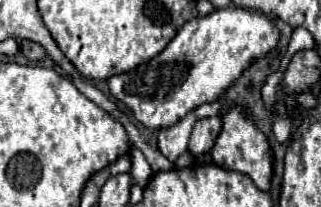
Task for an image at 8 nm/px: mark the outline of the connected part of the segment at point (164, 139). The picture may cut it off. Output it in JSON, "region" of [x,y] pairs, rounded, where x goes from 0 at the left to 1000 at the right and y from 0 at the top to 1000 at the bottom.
{"region":[[[667,488],[667,498],[642,498],[623,507],[617,527],[592,536],[579,565],[567,565],[555,594],[542,594],[536,614],[511,614],[492,652],[492,720],[498,739],[523,768],[523,778],[548,778],[555,749],[567,749],[586,720],[586,671],[598,643],[598,614],[617,575],[636,575],[648,556],[648,536],[660,536],[660,556],[679,546],[692,488]]]}

